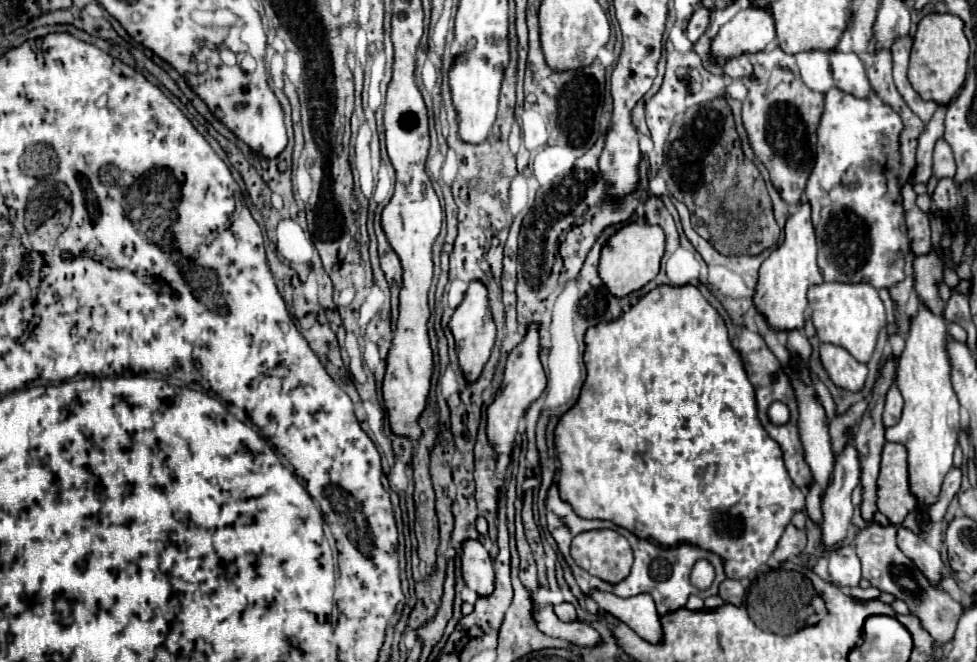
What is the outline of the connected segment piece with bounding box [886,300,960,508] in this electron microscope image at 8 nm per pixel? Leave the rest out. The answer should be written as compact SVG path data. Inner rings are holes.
M920 300L896 368L896 384L904 398L904 410L900 422L886 428L886 440L910 440L910 464L920 468L922 460L922 474L916 474L916 490L912 490L912 494L918 496L918 504L924 504L926 508L938 500L942 480L952 468L952 454L958 444L960 402L952 390L950 370L948 322L942 314L930 312Z

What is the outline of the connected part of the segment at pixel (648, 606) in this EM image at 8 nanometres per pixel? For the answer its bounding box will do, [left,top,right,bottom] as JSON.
[590,590,662,644]

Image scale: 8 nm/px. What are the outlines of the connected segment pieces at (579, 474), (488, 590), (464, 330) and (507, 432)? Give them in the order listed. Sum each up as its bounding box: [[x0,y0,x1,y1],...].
[[554,284,804,580],[462,540,494,598],[450,280,496,382],[486,322,546,454]]

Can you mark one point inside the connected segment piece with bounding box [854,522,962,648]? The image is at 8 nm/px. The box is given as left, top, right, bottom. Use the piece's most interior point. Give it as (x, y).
(883, 564)

